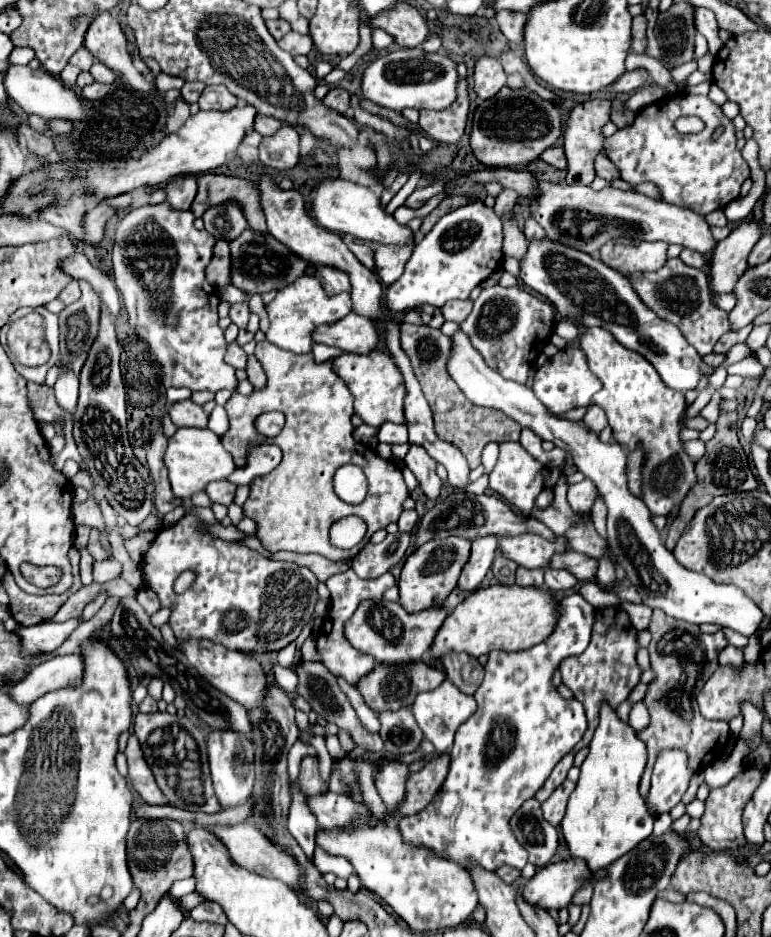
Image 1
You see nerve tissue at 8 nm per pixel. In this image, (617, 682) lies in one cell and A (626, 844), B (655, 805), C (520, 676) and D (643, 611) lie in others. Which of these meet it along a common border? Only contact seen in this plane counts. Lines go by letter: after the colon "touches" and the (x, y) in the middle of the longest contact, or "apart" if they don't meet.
A: touches (599, 715)
B: apart
C: touches (588, 643)
D: touches (629, 617)

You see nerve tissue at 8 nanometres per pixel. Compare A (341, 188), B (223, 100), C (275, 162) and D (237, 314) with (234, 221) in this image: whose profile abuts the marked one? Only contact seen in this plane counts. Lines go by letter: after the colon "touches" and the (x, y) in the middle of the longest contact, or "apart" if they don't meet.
A: apart
B: apart
C: apart
D: apart

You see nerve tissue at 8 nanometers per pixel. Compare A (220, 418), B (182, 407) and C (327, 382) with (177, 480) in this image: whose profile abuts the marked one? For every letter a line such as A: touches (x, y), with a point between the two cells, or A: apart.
A: touches (213, 432)
B: touches (193, 427)
C: touches (227, 451)

